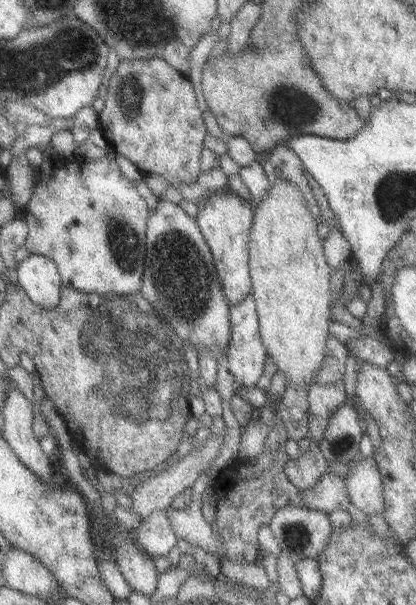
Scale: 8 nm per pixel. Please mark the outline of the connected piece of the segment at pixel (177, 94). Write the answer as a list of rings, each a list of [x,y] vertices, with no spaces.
[[[159,58],[119,60],[118,65],[107,73],[104,83],[106,96],[103,109],[97,114],[97,122],[107,145],[135,165],[143,175],[162,176],[171,188],[183,190],[195,182],[201,174],[199,156],[207,132],[186,75]]]

